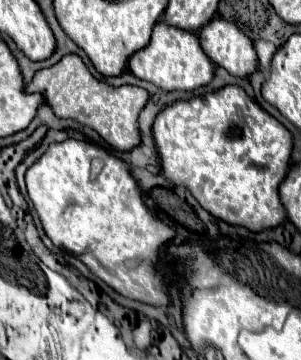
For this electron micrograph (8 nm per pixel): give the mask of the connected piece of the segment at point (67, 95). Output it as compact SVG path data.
M66 54L54 66L38 70L26 86L26 92L40 92L58 118L70 118L96 130L116 150L130 150L140 142L136 120L148 100L148 92L138 86L114 88L102 80L96 80L78 54Z

